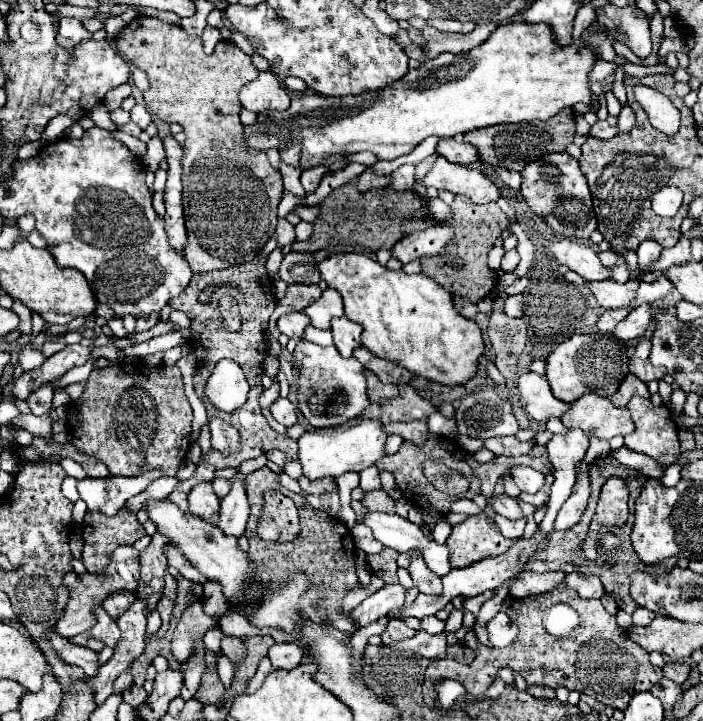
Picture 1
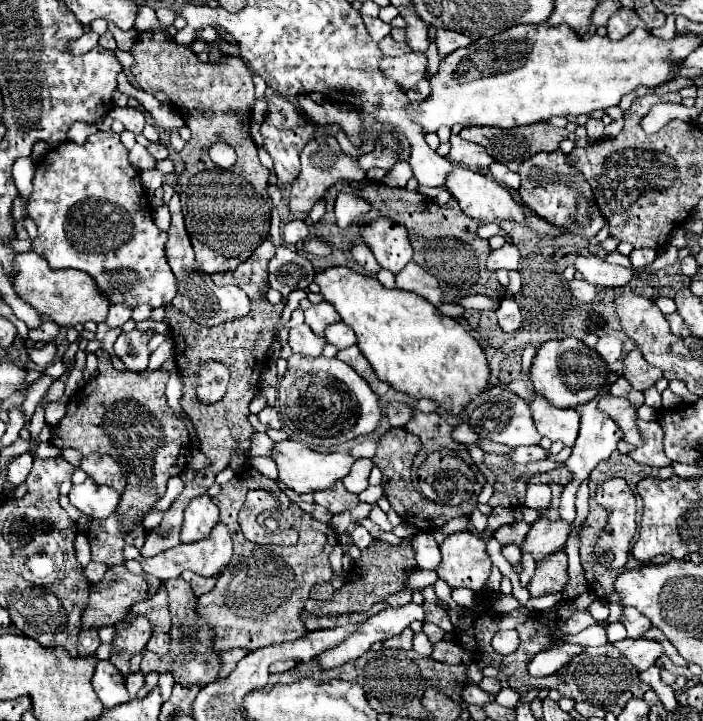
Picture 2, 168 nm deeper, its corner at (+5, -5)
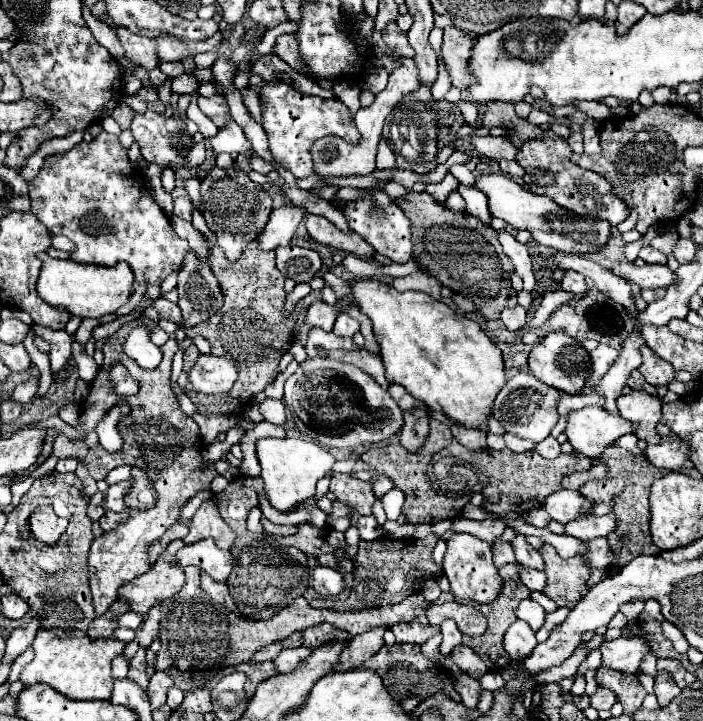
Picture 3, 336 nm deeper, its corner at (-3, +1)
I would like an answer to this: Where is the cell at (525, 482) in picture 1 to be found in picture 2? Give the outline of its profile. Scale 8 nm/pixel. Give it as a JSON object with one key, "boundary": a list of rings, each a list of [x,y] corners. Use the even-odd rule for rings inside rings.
{"boundary":[[[546,484],[528,486],[524,504],[526,504],[528,508],[534,508],[534,510],[544,510],[544,508],[548,508],[548,506],[550,506],[550,488],[548,488]]]}

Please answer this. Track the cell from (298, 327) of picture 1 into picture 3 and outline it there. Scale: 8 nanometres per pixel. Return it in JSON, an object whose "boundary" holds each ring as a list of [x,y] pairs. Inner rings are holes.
{"boundary":[[[312,328],[310,336],[308,336],[308,344],[306,344],[306,354],[312,356],[326,356],[330,350],[334,348],[344,348],[344,350],[352,350],[358,348],[352,338],[338,338],[332,332],[324,332],[320,328]]]}

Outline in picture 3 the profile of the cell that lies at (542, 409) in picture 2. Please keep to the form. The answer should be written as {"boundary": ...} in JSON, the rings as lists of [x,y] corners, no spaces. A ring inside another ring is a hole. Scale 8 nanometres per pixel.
{"boundary":[[[586,406],[568,414],[568,428],[564,432],[576,452],[594,458],[620,436],[634,434],[636,424],[630,424],[622,416],[612,416],[598,406]]]}

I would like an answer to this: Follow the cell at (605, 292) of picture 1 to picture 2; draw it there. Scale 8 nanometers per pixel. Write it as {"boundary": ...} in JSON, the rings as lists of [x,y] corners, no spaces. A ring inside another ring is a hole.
{"boundary":[[[572,280],[570,290],[572,290],[574,298],[578,298],[580,302],[592,302],[596,298],[596,294],[598,294],[598,288],[588,284],[586,280]]]}

